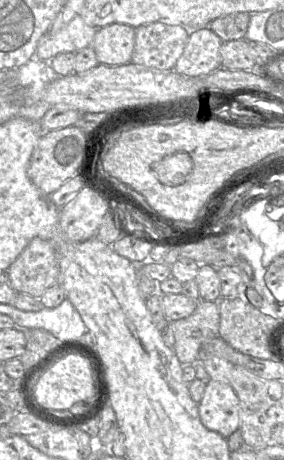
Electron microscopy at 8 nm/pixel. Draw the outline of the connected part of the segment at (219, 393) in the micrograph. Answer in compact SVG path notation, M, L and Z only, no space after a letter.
M209 380L198 409L202 424L225 438L239 428L239 398L227 383Z

